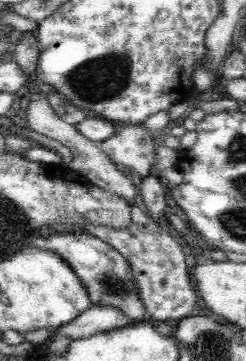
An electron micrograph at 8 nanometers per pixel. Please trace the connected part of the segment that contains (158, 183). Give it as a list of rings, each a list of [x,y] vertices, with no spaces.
[[[152,174],[141,181],[140,189],[138,189],[140,199],[142,199],[144,207],[146,207],[146,215],[149,218],[149,222],[155,223],[159,227],[165,225],[160,218],[165,208],[169,206],[165,191],[166,186],[164,182]]]

